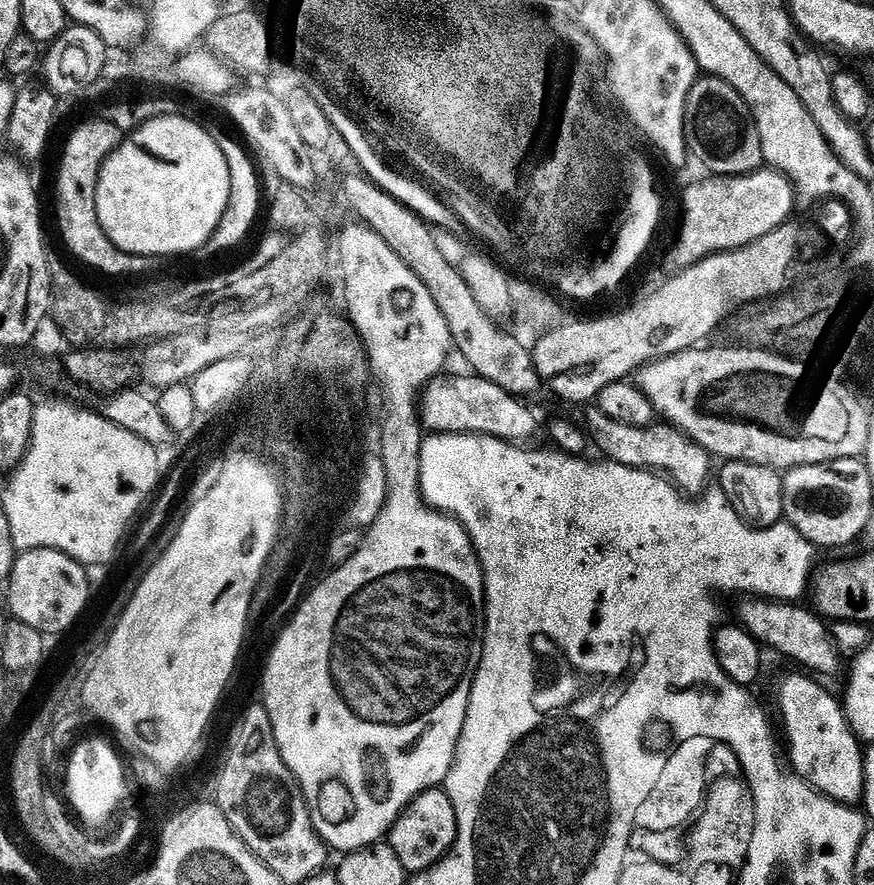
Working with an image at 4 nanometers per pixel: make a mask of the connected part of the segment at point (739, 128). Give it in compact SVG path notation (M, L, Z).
M704 74L696 79L686 98L684 133L688 136L691 155L697 156L712 176L749 176L765 167L762 142L750 119L748 104L722 78Z

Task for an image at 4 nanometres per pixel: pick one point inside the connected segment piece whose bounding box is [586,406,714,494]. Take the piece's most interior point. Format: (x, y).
(661, 448)

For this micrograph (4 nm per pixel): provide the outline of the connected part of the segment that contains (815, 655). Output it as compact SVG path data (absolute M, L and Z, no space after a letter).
M744 598L741 601L735 619L761 645L768 647L769 644L774 651L781 652L788 660L793 660L796 663L793 665L813 673L834 674L839 670L842 658L832 641L831 631L811 607L799 608L801 605L796 602L767 598Z

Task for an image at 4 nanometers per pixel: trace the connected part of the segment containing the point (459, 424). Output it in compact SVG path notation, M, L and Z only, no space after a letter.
M439 374L433 377L423 389L419 397L419 418L423 427L432 434L475 434L480 438L491 438L496 442L504 440L520 440L516 442L528 442L536 432L536 416L527 408L523 399L517 398L512 393L502 390L489 380L475 374L468 376L446 376Z

